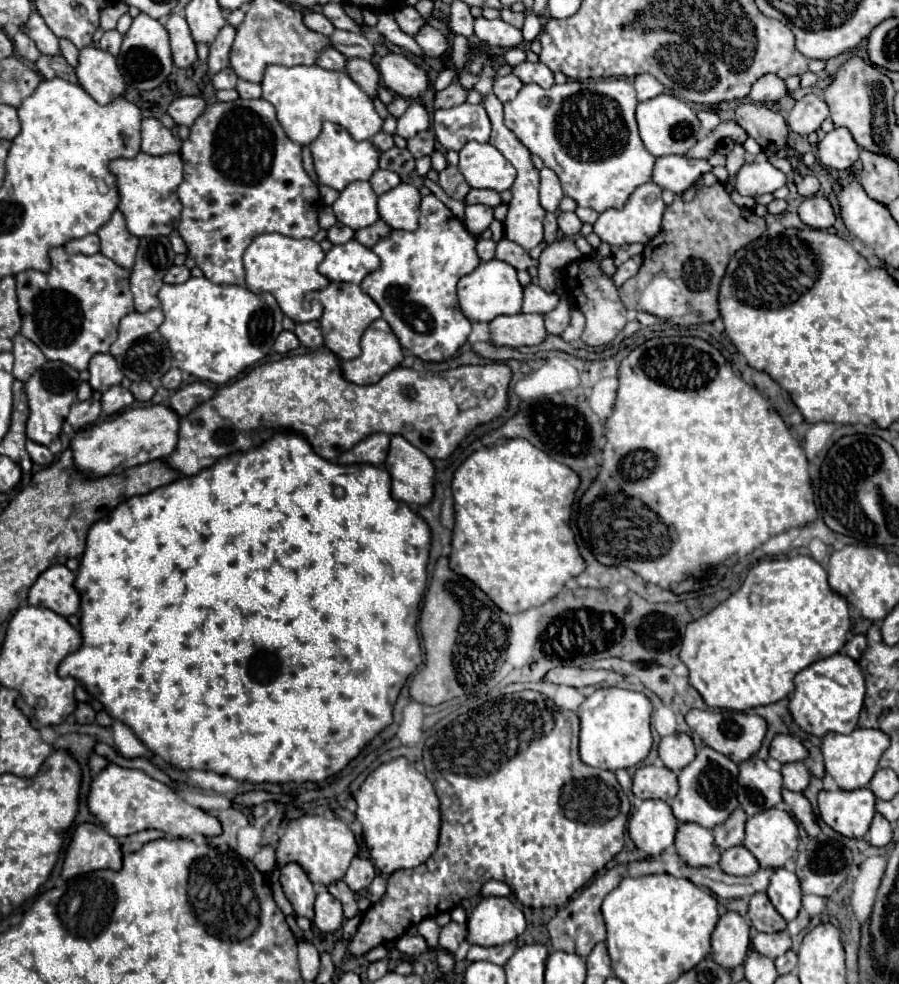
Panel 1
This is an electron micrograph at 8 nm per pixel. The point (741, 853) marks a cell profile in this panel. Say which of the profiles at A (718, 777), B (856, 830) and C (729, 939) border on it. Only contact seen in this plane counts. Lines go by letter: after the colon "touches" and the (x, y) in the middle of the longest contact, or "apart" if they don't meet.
A: apart
B: apart
C: apart

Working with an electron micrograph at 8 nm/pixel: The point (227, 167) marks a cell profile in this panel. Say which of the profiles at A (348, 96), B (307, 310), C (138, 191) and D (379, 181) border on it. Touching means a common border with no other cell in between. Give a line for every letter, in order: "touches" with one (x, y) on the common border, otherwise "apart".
A: touches (279, 121)
B: touches (260, 235)
C: touches (177, 188)
D: apart

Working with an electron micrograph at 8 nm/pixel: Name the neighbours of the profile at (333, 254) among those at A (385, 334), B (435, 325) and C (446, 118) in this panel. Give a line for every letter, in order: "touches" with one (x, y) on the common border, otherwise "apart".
A: apart
B: touches (374, 269)
C: apart

